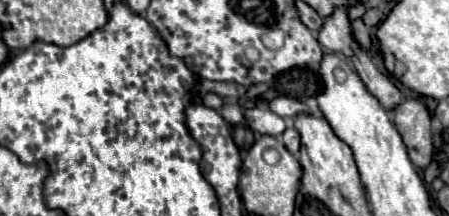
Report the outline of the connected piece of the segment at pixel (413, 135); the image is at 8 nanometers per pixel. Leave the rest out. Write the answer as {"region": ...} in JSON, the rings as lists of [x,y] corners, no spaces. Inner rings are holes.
{"region":[[[415,99],[403,101],[395,107],[395,127],[407,145],[413,165],[425,169],[433,159],[431,117],[427,107]]]}

